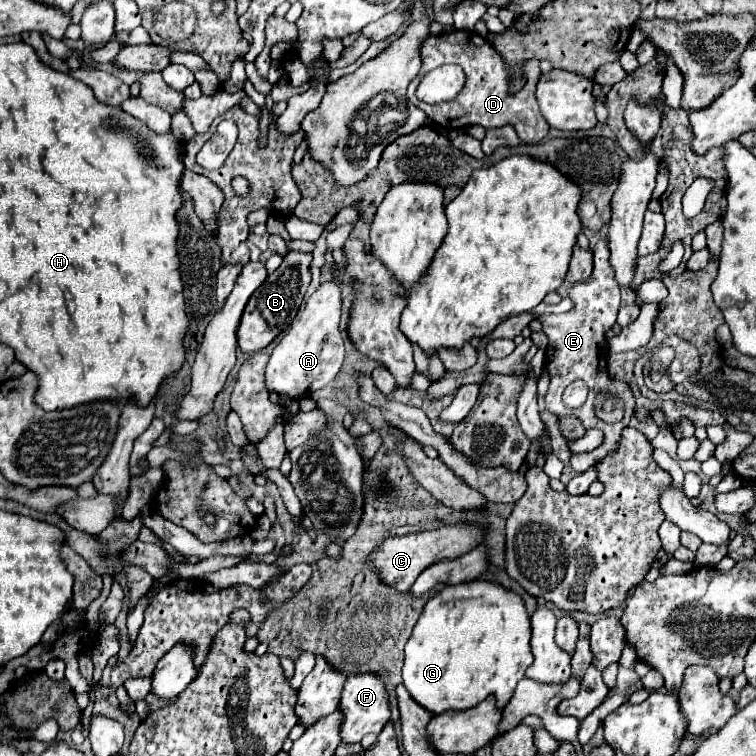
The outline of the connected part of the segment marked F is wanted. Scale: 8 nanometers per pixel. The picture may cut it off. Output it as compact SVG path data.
M371 672L349 676L347 682L345 682L345 688L343 688L343 694L341 694L339 708L345 716L345 722L343 722L343 728L341 728L341 740L343 742L353 744L353 742L361 742L361 738L369 732L379 734L381 728L385 726L385 722L391 716L389 694L387 694L387 686L383 682L383 676L371 674Z

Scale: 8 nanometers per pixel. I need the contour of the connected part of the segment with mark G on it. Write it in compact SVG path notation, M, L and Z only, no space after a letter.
M461 582L459 586L445 586L437 590L425 604L419 622L415 624L411 638L405 646L403 684L415 702L427 710L439 714L445 710L465 710L483 702L489 694L495 694L497 706L505 706L515 692L515 686L525 678L525 670L531 664L531 622L529 612L521 596L513 590L503 590L495 582Z

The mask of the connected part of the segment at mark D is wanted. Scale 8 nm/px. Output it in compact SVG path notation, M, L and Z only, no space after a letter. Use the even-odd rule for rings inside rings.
M449 30L449 32L441 32L437 36L431 36L427 40L427 44L423 46L423 68L419 72L419 76L409 84L409 102L413 102L417 108L425 110L427 116L443 126L443 128L465 128L465 126L473 126L479 124L483 128L499 128L499 126L513 126L517 136L523 142L537 142L543 136L547 136L549 126L547 122L541 118L541 112L537 108L537 100L535 100L535 82L541 74L539 70L539 60L531 60L529 66L529 78L525 78L525 84L521 90L509 90L509 78L511 78L511 70L507 70L507 62L503 64L503 58L499 58L499 54L495 54L495 50L491 50L489 42L485 38L481 38L477 32L471 30ZM443 64L459 64L465 74L467 74L467 84L461 90L461 94L453 100L453 102L443 102L437 106L425 106L417 96L415 96L415 88L421 82L421 76L425 74L425 70L431 70L435 66L443 66Z

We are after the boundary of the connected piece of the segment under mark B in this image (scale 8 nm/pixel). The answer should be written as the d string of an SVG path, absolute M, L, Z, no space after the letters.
M289 252L281 266L253 292L253 296L249 298L239 330L237 330L237 338L239 338L239 350L253 354L263 350L265 346L269 346L279 332L283 332L295 318L299 304L303 300L303 294L309 286L311 274L309 274L309 264L313 260L313 254L303 254L303 252Z

